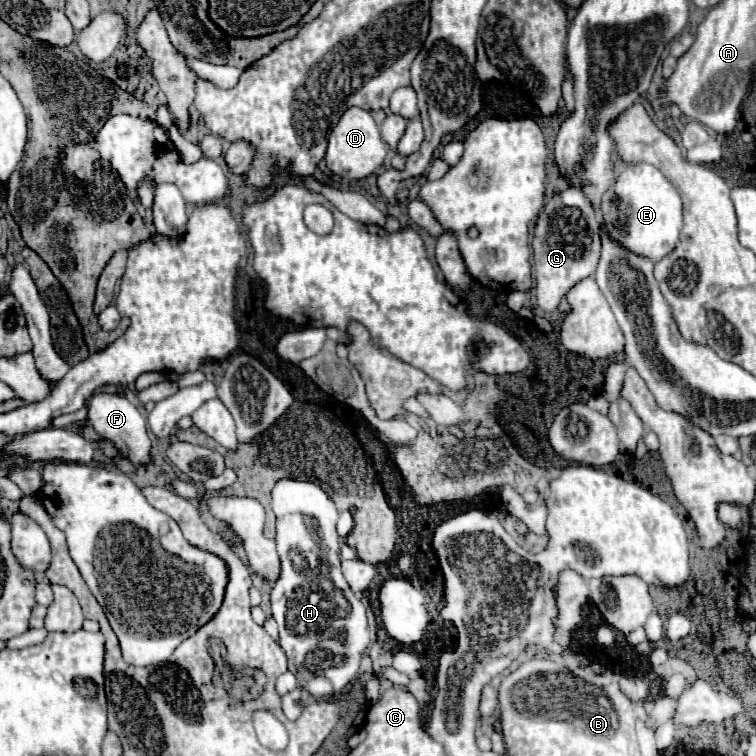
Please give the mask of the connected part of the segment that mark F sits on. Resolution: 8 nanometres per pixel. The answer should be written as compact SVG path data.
M96 394L96 396L88 398L88 420L90 420L92 428L96 430L96 434L102 436L104 440L114 442L118 454L122 458L126 458L130 464L134 464L134 466L150 464L152 440L148 436L146 418L138 412L138 408L128 398L118 396L118 394Z

